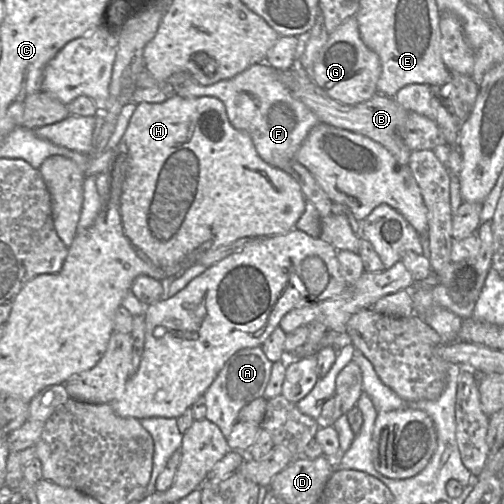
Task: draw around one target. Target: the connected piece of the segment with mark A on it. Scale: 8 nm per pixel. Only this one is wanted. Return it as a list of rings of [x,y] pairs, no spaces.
[[[261,347],[244,348],[237,351],[223,366],[216,379],[204,393],[206,402],[205,418],[216,424],[225,438],[228,438],[238,421],[240,410],[251,401],[264,397],[271,376],[273,363]]]

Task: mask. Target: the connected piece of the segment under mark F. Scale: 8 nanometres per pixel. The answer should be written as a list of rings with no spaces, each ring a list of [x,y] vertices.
[[[268,63],[254,64],[236,76],[221,80],[213,85],[203,86],[196,82],[186,72],[177,72],[166,81],[158,81],[147,69],[137,77],[137,88],[158,88],[172,98],[175,95],[186,98],[204,96],[216,97],[223,102],[231,125],[247,132],[259,156],[269,165],[282,170],[301,147],[309,132],[319,122],[317,116],[300,100],[295,98],[290,90],[280,80],[280,72]]]

